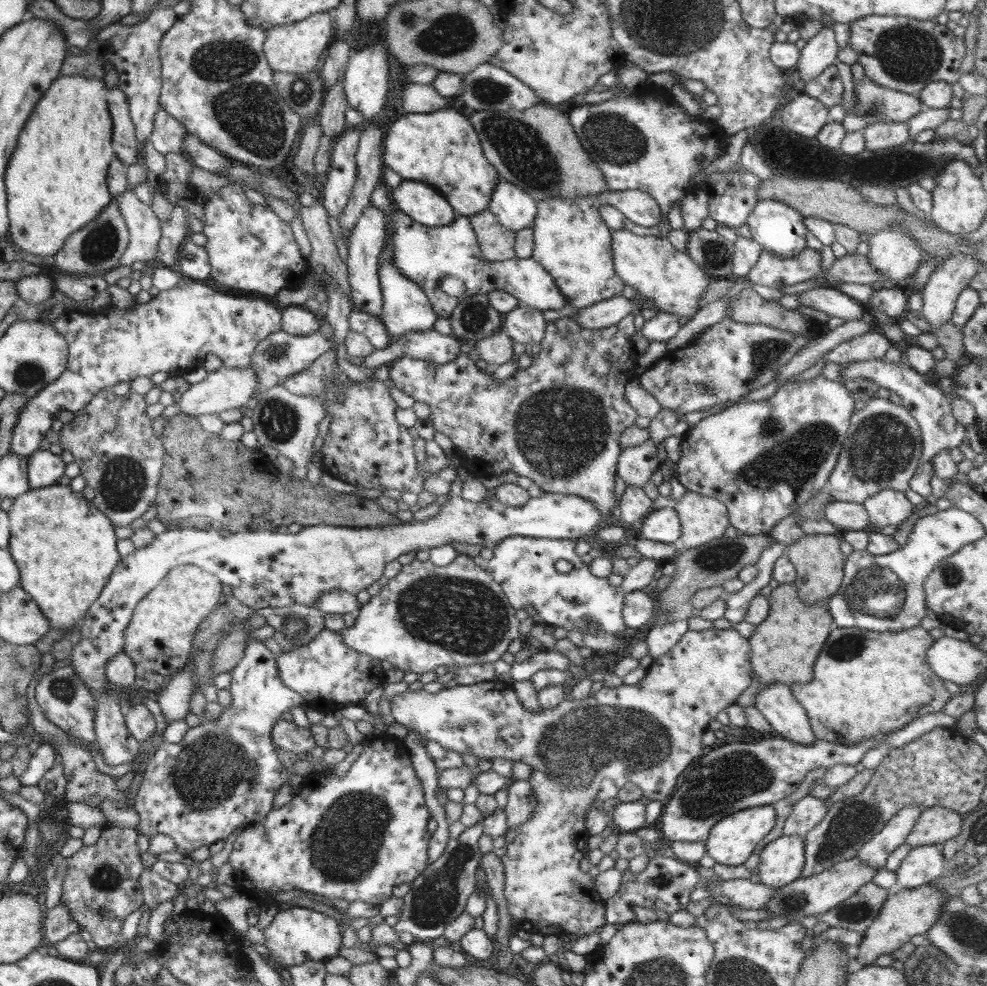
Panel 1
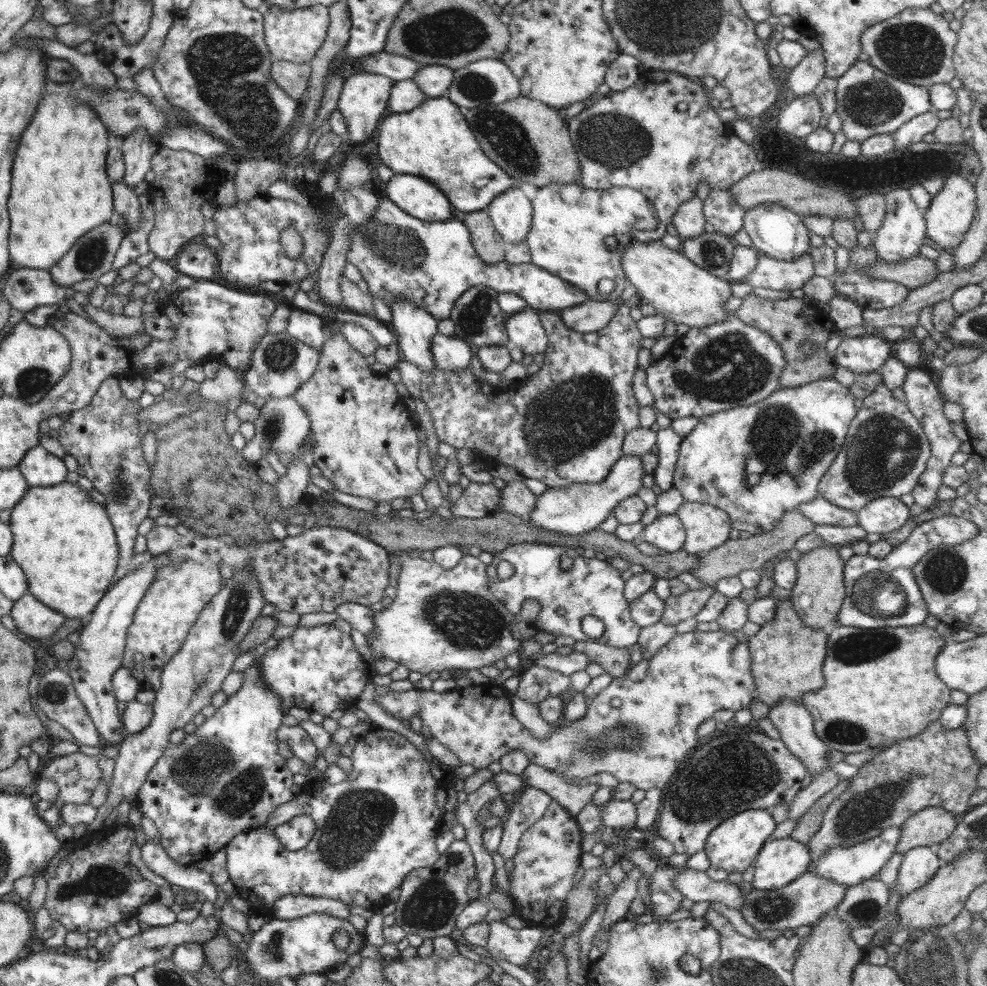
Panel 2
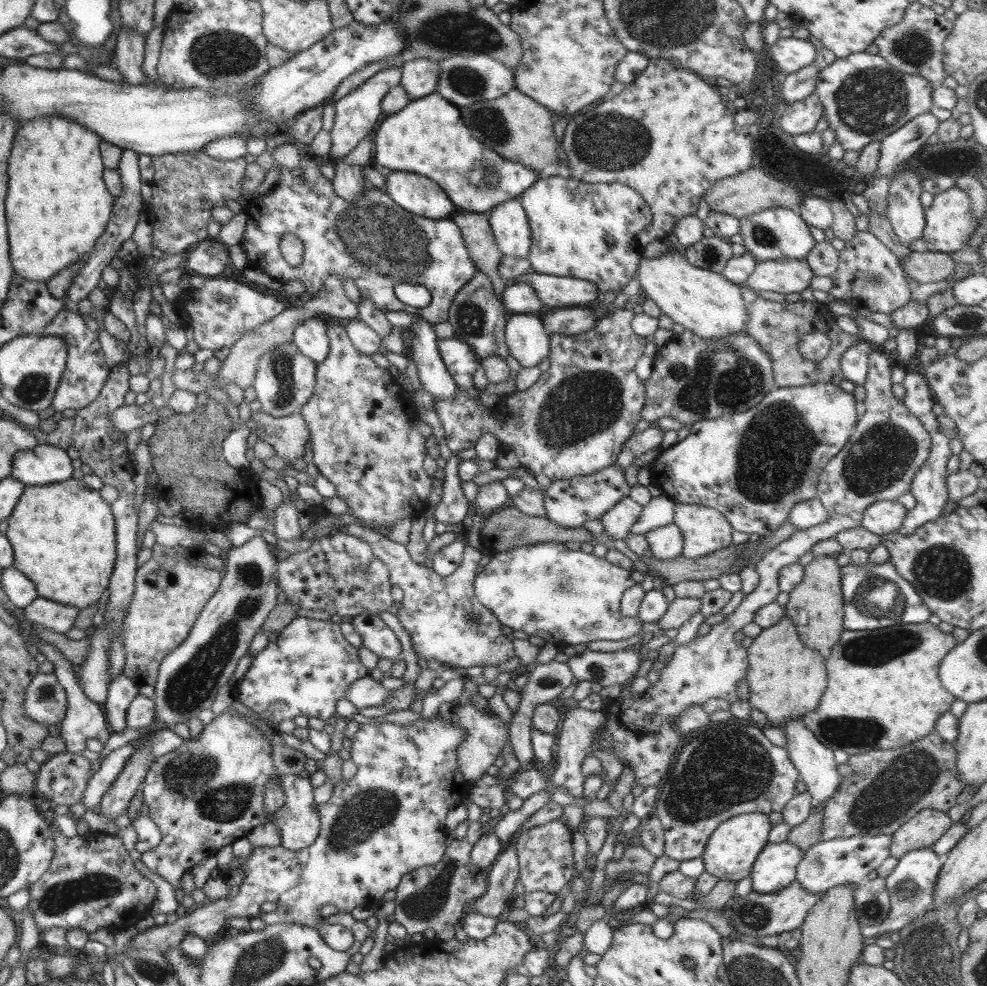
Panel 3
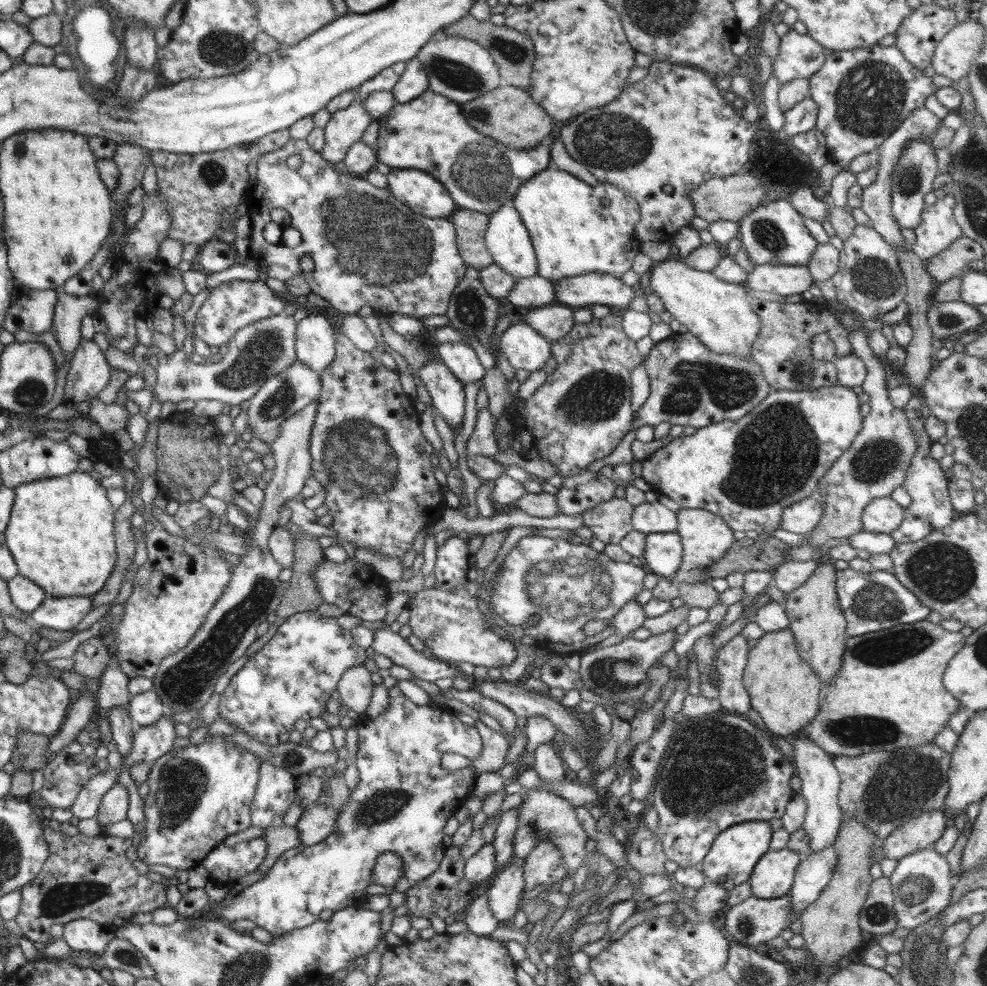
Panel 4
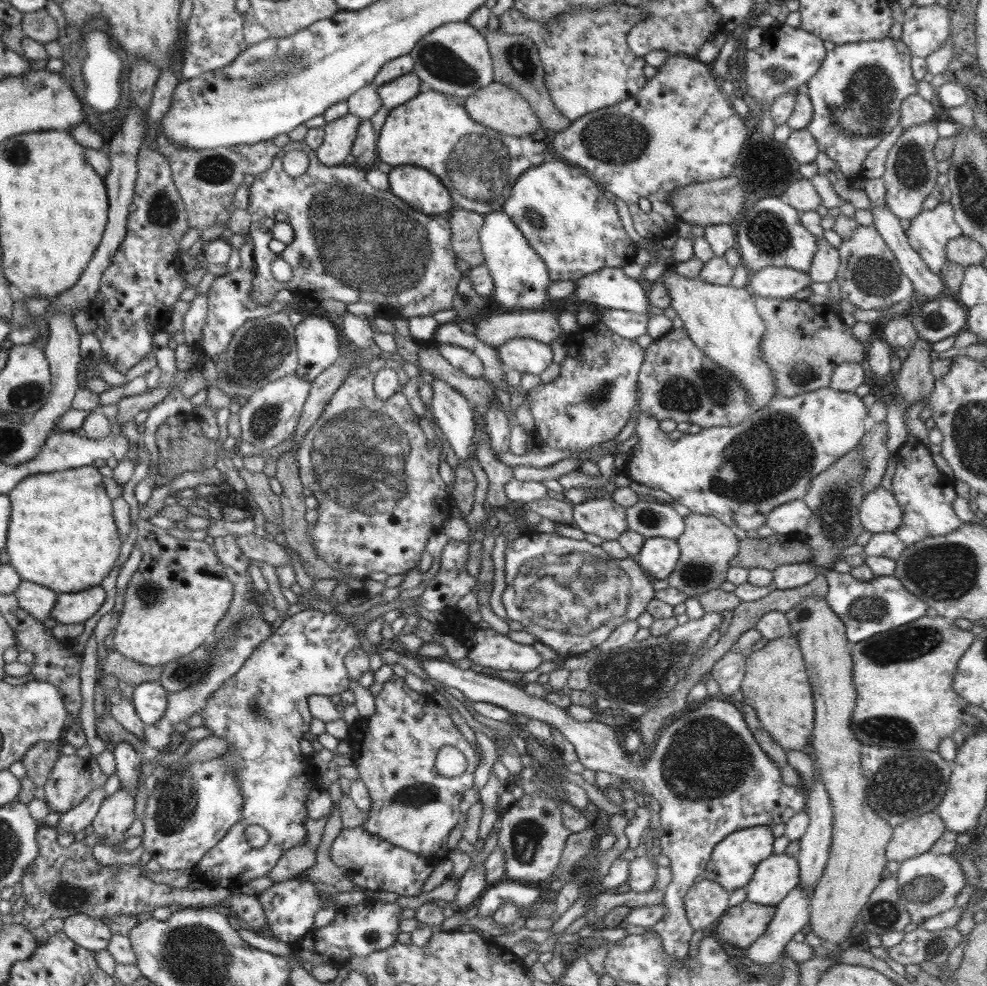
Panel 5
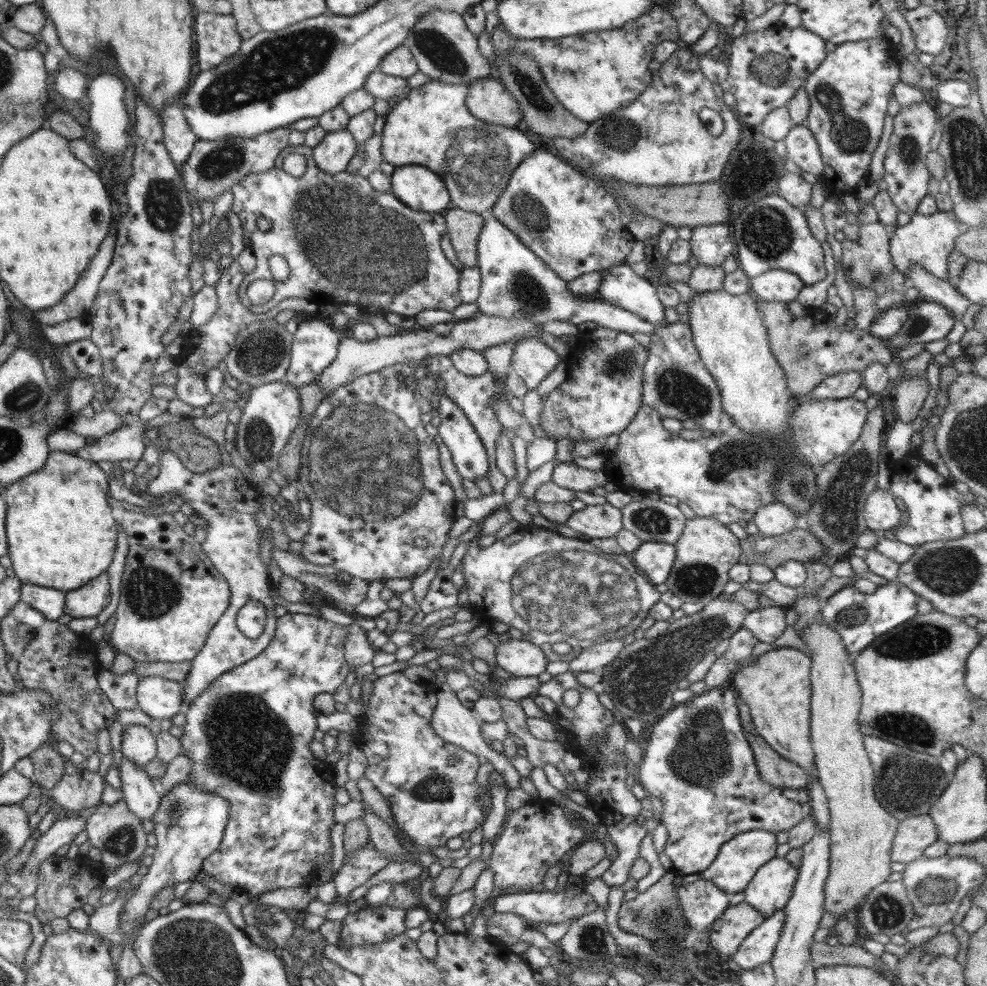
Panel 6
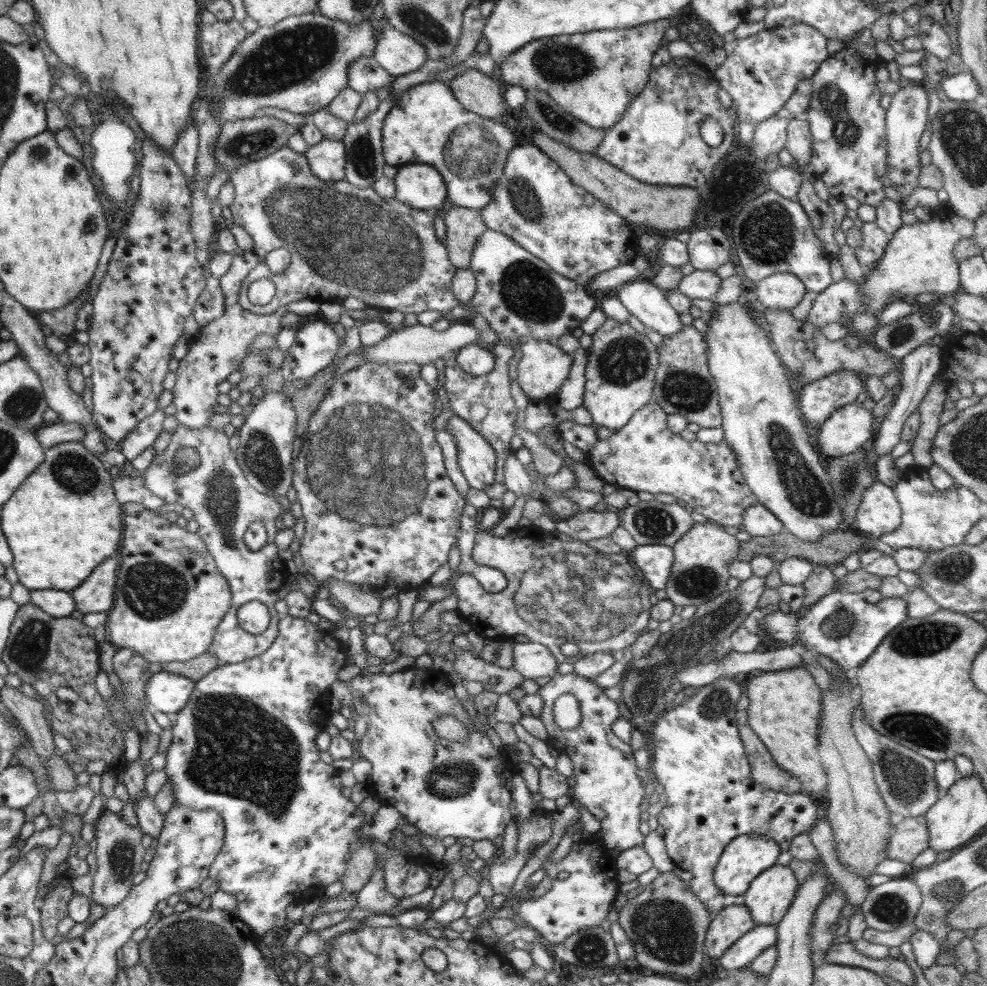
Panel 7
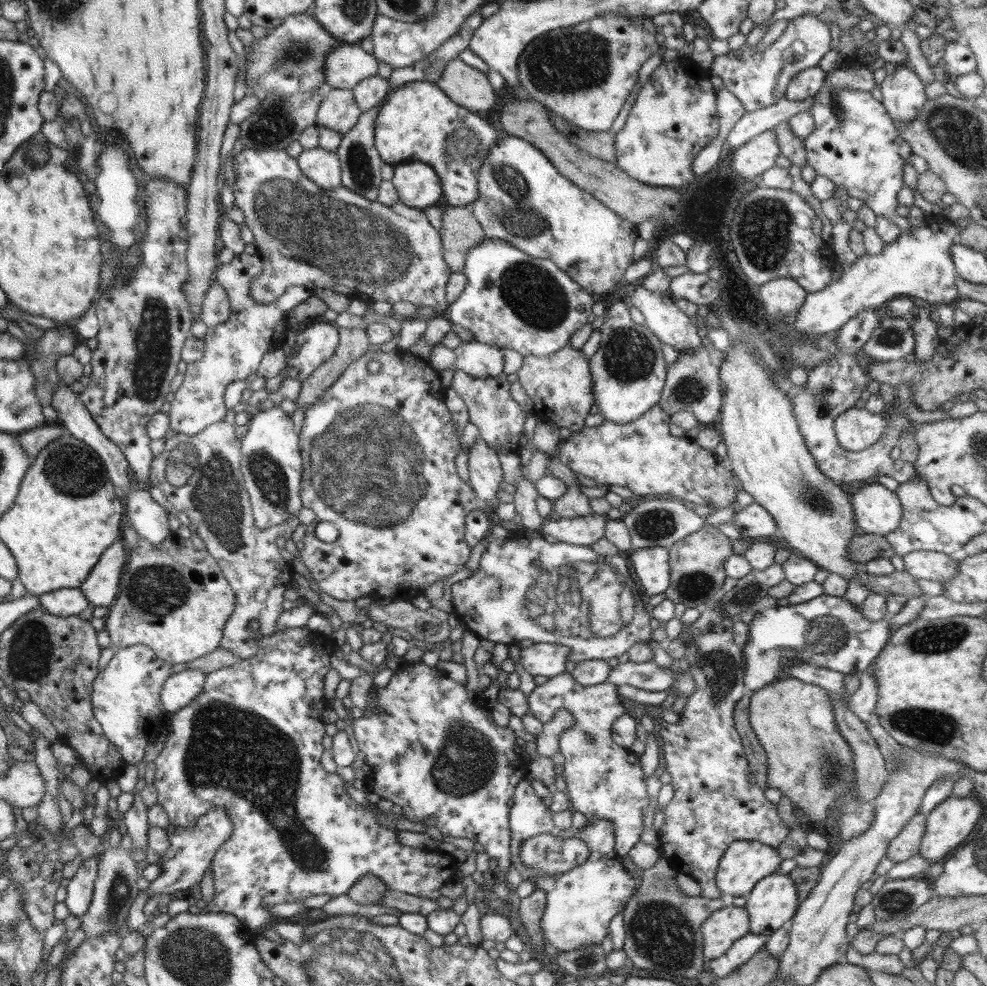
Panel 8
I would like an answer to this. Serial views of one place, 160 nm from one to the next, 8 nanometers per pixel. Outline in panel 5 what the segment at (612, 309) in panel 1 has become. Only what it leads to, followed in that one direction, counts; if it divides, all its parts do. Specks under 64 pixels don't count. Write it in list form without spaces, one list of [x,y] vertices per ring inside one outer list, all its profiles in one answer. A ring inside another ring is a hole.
[[[544,311],[484,315],[484,319],[474,326],[478,340],[496,348],[516,337],[528,337],[552,345],[563,333],[556,315]]]

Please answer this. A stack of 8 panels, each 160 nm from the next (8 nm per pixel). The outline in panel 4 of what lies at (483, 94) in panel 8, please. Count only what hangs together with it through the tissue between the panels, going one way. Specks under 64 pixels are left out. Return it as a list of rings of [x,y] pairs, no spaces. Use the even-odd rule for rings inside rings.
[[[502,84],[468,103],[459,104],[464,118],[480,134],[489,136],[500,144],[516,150],[528,150],[539,144],[554,130],[554,119],[538,104],[532,101],[527,92],[520,88]]]

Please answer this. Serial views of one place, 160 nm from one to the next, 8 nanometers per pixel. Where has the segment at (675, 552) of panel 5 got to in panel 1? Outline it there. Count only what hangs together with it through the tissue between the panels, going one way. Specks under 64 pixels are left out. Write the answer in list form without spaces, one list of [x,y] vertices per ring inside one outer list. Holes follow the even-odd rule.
[[[674,508],[652,509],[639,523],[642,539],[678,545],[682,530],[678,514]]]

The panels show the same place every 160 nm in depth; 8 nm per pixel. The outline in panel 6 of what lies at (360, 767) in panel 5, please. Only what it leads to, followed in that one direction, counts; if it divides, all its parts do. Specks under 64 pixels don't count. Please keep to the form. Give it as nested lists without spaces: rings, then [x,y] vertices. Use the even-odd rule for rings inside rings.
[[[394,672],[378,677],[372,683],[372,696],[368,708],[358,720],[357,730],[352,734],[354,744],[368,760],[365,777],[374,784],[376,790],[390,804],[393,818],[398,828],[409,841],[401,841],[407,852],[414,855],[431,852],[433,848],[445,846],[446,841],[459,836],[464,831],[472,832],[482,827],[485,814],[492,804],[490,788],[482,788],[476,782],[476,772],[481,760],[471,752],[446,742],[434,732],[431,718],[437,705],[435,684],[412,682],[402,672]]]

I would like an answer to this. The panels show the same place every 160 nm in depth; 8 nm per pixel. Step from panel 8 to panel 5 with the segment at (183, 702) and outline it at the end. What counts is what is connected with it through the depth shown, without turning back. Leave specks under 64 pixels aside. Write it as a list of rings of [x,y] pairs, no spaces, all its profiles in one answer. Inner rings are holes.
[[[144,682],[132,687],[131,703],[146,725],[157,723],[165,713],[169,692],[161,685]]]

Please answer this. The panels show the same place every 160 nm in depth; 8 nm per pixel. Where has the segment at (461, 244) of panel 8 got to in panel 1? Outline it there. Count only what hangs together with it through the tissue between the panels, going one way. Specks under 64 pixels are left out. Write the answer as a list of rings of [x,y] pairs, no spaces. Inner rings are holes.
[[[490,209],[469,216],[469,219],[486,260],[500,262],[515,257],[515,232],[500,224]]]

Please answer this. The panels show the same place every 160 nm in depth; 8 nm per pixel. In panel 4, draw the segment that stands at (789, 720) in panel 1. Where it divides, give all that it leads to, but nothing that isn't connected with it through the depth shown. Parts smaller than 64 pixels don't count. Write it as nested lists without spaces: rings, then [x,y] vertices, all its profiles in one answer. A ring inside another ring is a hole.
[[[801,734],[792,740],[793,760],[796,776],[801,780],[798,792],[807,804],[803,829],[810,837],[812,853],[819,853],[827,846],[833,845],[837,839],[842,820],[842,811],[839,807],[839,789],[841,778],[830,753],[820,748],[806,734]]]

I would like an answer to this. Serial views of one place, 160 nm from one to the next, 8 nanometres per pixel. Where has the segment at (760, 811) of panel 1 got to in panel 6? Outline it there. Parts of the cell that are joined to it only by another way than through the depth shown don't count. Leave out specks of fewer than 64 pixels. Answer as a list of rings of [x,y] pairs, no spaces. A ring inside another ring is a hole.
[[[765,830],[741,832],[734,836],[734,838],[727,840],[720,847],[712,864],[704,869],[700,873],[700,876],[706,880],[711,880],[718,888],[731,895],[743,892],[752,880],[752,877],[756,874],[758,868],[762,864],[766,864],[771,858],[776,857],[776,846],[778,846],[778,840],[776,839],[776,834],[773,832]]]

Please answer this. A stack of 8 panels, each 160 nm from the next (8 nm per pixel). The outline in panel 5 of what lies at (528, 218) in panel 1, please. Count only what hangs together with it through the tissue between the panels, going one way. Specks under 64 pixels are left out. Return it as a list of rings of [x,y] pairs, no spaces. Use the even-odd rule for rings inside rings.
[[[502,210],[488,213],[480,229],[479,239],[485,264],[494,281],[493,295],[488,298],[489,302],[507,308],[510,313],[541,311],[545,302],[552,299],[547,294],[552,280],[546,264],[528,244],[512,219]]]

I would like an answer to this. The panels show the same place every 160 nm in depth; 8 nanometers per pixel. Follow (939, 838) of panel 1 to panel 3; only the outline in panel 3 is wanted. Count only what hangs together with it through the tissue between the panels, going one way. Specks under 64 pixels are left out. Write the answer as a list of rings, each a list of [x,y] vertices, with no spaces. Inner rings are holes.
[[[924,809],[917,812],[891,834],[890,856],[899,859],[904,853],[930,848],[951,826],[953,820],[945,812]]]

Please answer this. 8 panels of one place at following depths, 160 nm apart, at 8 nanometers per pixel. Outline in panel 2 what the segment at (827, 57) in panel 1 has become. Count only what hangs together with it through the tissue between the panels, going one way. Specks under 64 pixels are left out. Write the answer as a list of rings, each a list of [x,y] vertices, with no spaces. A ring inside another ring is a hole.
[[[822,49],[809,52],[800,64],[792,68],[788,78],[788,89],[795,97],[811,94],[826,75],[824,52]]]

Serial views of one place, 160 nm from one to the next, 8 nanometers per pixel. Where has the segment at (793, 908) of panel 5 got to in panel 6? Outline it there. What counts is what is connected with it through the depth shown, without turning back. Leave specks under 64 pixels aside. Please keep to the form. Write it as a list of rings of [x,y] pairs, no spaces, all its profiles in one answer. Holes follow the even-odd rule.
[[[777,910],[767,916],[762,924],[756,927],[742,941],[742,944],[732,955],[734,962],[744,970],[750,970],[765,962],[770,962],[774,949],[778,944],[784,922],[785,914],[783,910]]]

